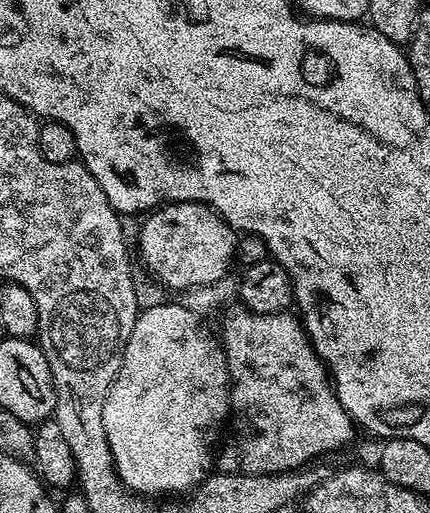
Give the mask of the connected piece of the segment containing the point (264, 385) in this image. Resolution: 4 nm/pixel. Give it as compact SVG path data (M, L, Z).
M244 307L231 309L223 317L221 344L227 360L227 383L231 387L229 429L231 425L235 433L228 435L227 442L225 437L218 450L218 472L249 475L284 473L310 466L314 457L323 457L350 443L351 436L357 433L357 426L345 407L341 407L327 367L315 353L303 329L303 322L294 312L257 314Z

